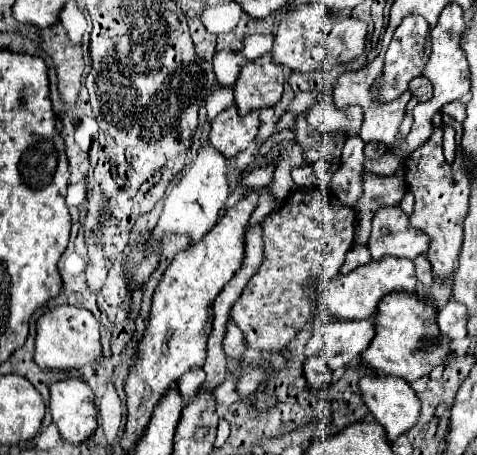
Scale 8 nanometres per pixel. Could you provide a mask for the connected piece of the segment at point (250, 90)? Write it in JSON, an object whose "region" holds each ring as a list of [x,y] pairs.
{"region":[[[271,54],[247,62],[233,84],[239,114],[247,116],[255,108],[275,106],[283,96],[283,66],[275,64]]]}

